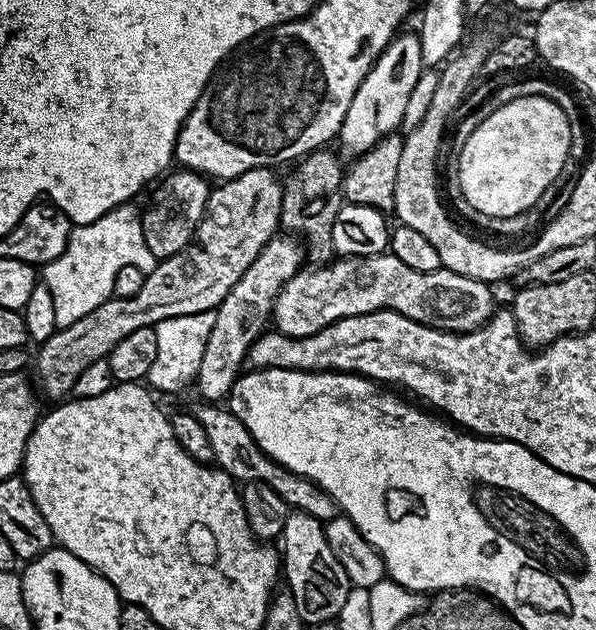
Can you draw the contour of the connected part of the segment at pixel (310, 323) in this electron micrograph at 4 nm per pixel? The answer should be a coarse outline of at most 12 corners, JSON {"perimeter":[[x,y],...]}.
{"perimeter":[[397,256],[304,266],[271,323],[313,336],[397,312],[444,334],[493,319],[493,289]]}

